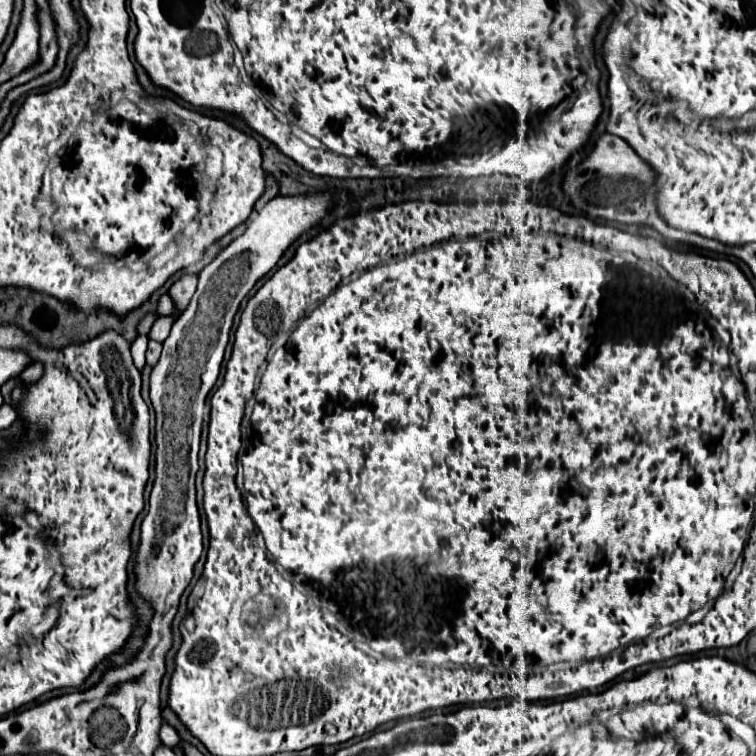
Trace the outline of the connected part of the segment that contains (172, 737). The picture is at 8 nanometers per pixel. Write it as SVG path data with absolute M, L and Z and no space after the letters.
M164 724L164 726L160 728L160 742L162 742L164 746L172 748L172 750L174 750L174 748L180 744L176 730L174 730L172 726L168 726L168 724Z

